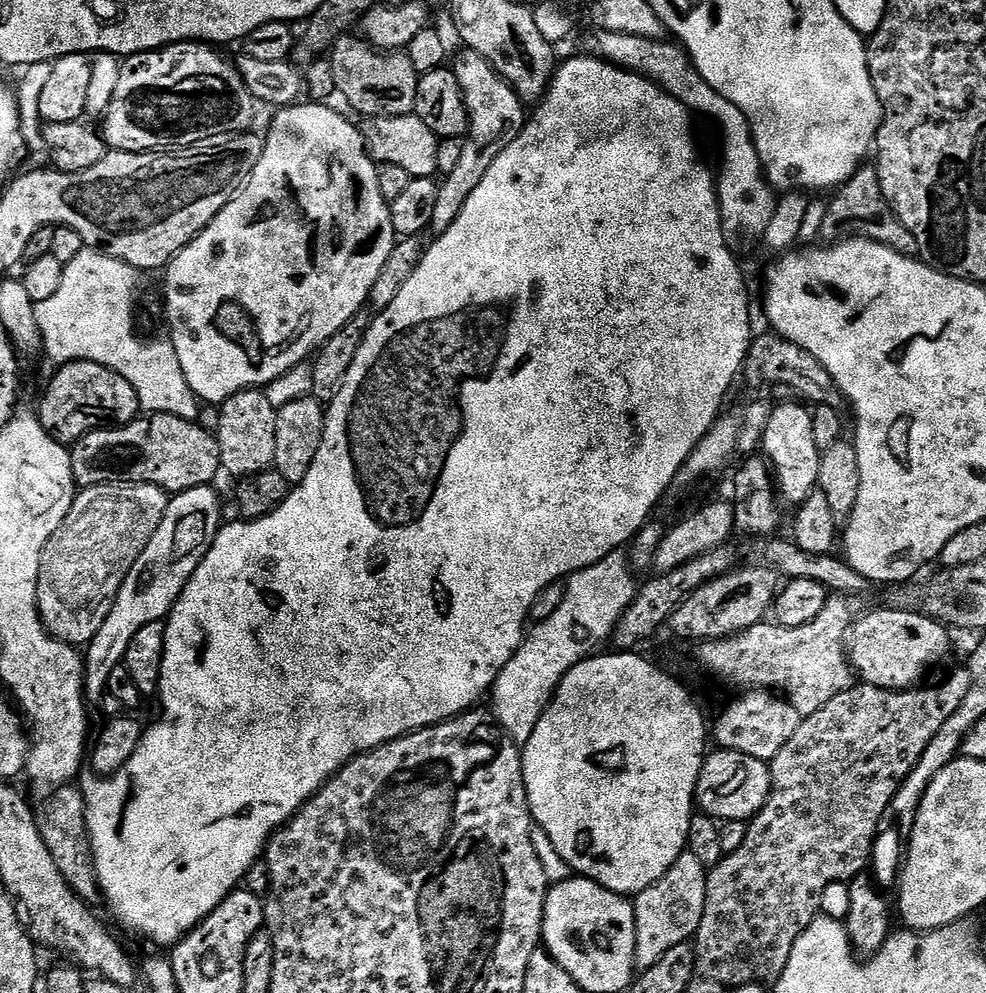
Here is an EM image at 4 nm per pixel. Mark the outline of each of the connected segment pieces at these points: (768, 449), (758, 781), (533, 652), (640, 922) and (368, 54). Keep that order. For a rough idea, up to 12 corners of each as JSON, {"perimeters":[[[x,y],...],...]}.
{"perimeters":[[[780,402],[762,452],[785,505],[818,488],[821,452],[803,403]],[[716,750],[695,803],[717,822],[749,821],[772,789],[750,754]],[[627,551],[567,577],[506,662],[490,711],[522,746],[565,674],[612,639]],[[685,850],[635,897],[637,969],[695,937],[708,872]],[[333,46],[333,86],[361,117],[415,113],[407,51]]]}

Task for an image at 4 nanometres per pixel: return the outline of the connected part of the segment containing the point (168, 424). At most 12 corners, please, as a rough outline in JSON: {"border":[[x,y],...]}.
{"border":[[161,412],[71,445],[77,489],[211,485],[220,447]]}

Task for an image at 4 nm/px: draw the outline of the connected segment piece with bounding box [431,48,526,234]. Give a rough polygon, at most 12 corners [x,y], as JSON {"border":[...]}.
{"border":[[482,54],[450,67],[468,130],[439,181],[431,231],[454,226],[466,198],[526,123],[525,101]]}

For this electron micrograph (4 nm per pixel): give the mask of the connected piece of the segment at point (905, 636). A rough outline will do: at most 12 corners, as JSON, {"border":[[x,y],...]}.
{"border":[[876,608],[850,629],[867,687],[902,692],[947,662],[952,636],[923,611]]}

